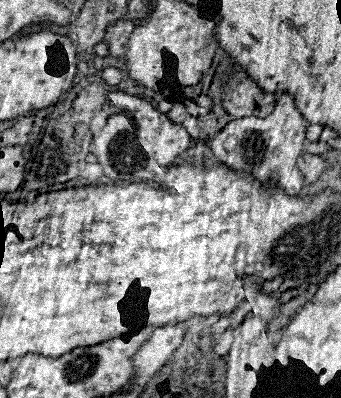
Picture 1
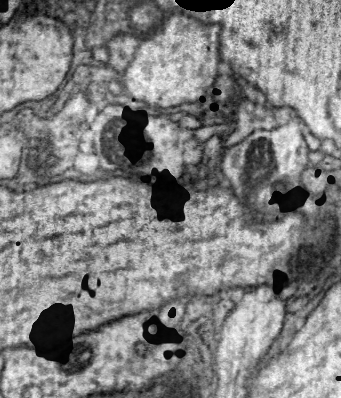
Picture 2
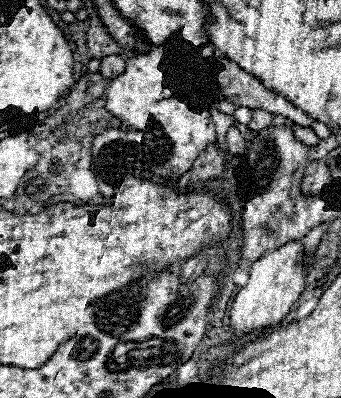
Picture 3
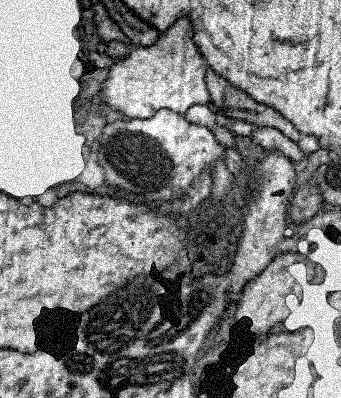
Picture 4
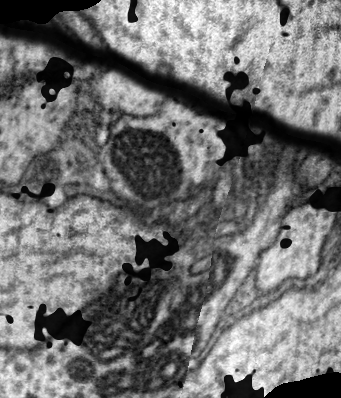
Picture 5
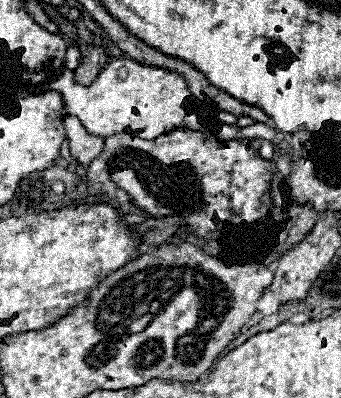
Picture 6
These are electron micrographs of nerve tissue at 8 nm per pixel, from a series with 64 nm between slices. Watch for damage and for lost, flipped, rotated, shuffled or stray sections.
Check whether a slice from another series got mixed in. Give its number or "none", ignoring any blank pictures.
none

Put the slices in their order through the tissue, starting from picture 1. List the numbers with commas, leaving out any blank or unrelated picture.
1, 2, 3, 4, 5, 6

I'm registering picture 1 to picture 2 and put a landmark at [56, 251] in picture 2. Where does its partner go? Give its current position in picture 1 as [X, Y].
[61, 262]

